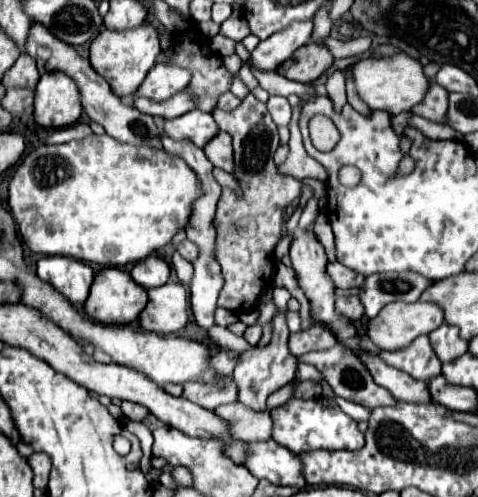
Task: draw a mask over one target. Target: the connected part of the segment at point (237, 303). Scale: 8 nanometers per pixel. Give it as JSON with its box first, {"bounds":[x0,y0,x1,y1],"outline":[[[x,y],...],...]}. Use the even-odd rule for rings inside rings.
{"bounds":[212,94,302,312],"outline":[[[248,94],[236,110],[214,110],[212,116],[218,128],[230,132],[230,136],[234,138],[234,178],[242,190],[242,194],[236,194],[234,190],[224,188],[214,218],[214,226],[218,232],[216,258],[222,266],[224,276],[224,288],[220,292],[218,306],[240,312],[256,306],[262,290],[272,278],[272,252],[280,238],[282,208],[288,206],[300,194],[302,182],[292,176],[280,174],[278,166],[274,164],[274,152],[280,140],[278,128],[266,104],[258,102],[252,94]]]}

